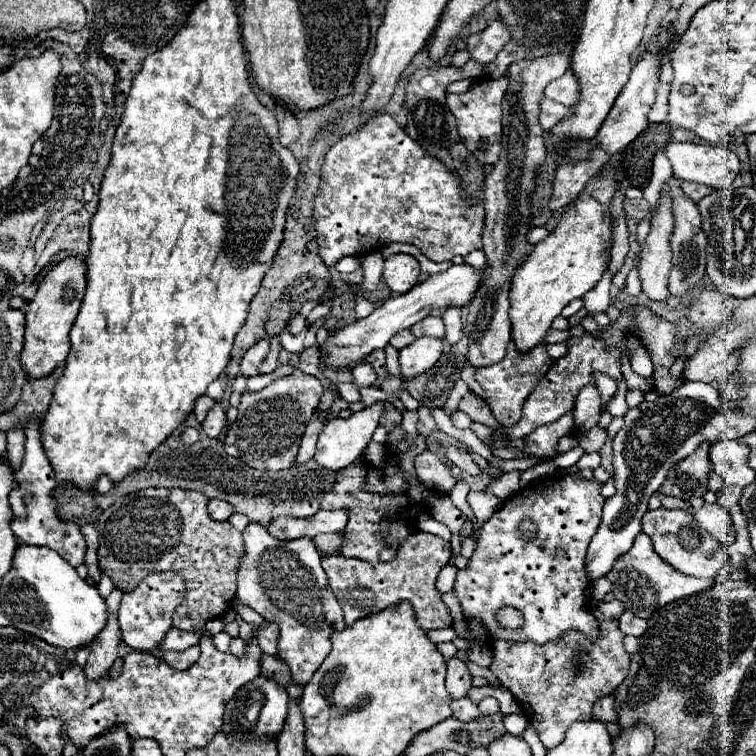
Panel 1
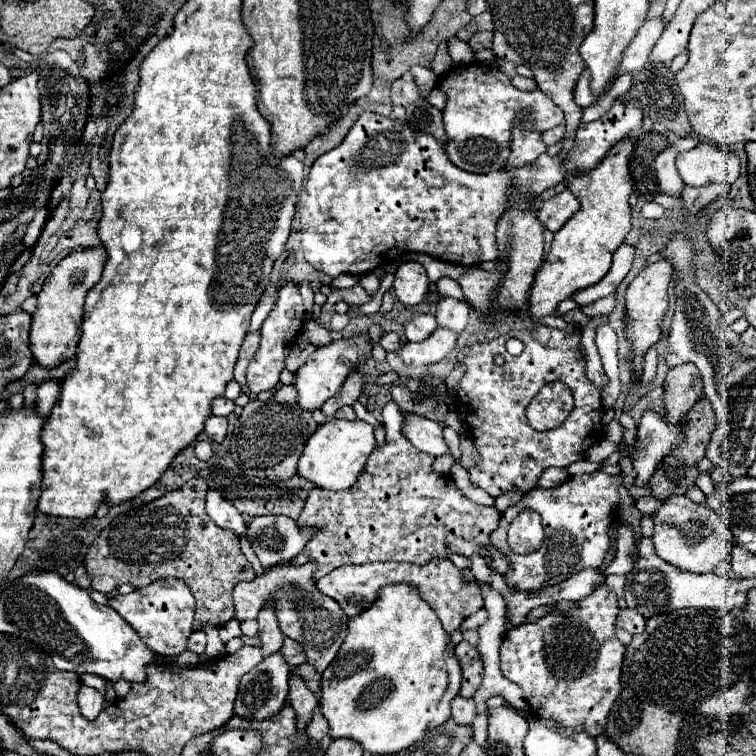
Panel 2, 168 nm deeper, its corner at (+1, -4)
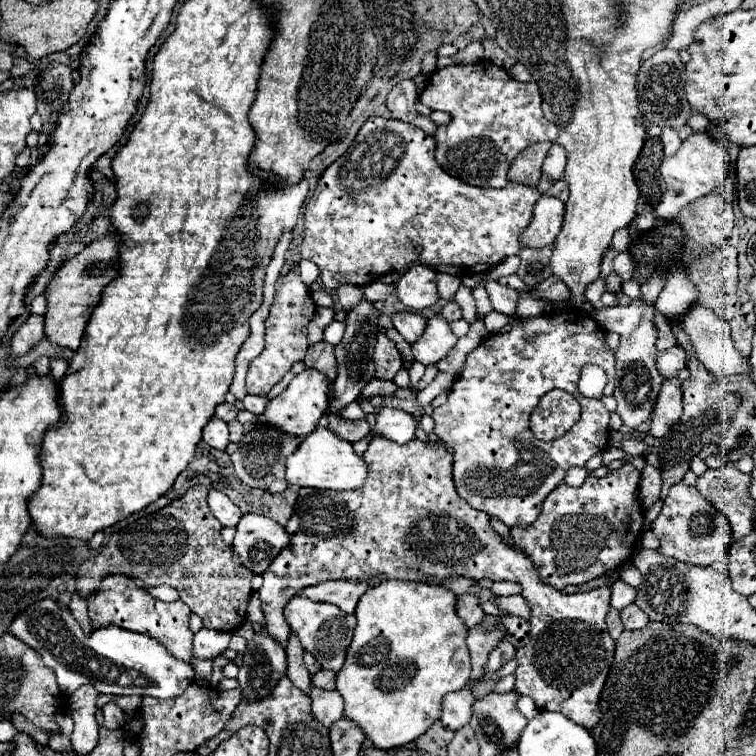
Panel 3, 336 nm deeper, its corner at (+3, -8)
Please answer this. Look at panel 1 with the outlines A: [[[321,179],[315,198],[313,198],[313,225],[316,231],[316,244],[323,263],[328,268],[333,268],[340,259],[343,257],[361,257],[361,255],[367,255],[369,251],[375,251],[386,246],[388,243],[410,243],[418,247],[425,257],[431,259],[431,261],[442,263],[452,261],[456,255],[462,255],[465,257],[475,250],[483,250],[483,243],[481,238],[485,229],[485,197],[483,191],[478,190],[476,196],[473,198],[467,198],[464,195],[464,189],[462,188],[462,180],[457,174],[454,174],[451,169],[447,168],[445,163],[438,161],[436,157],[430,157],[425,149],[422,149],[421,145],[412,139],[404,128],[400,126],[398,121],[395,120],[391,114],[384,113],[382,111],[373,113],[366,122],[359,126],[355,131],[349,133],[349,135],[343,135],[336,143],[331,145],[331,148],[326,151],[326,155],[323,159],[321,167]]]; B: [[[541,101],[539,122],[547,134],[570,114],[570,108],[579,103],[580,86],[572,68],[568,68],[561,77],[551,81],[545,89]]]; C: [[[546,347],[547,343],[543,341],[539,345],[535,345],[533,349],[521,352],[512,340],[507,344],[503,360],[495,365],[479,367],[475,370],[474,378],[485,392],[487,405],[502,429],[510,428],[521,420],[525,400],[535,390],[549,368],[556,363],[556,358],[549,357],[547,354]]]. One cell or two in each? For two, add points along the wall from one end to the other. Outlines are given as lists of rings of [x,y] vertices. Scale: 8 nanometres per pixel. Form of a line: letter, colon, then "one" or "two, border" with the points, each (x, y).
A: one
B: two, border (544, 98), (551, 98), (565, 104), (569, 108)
C: one

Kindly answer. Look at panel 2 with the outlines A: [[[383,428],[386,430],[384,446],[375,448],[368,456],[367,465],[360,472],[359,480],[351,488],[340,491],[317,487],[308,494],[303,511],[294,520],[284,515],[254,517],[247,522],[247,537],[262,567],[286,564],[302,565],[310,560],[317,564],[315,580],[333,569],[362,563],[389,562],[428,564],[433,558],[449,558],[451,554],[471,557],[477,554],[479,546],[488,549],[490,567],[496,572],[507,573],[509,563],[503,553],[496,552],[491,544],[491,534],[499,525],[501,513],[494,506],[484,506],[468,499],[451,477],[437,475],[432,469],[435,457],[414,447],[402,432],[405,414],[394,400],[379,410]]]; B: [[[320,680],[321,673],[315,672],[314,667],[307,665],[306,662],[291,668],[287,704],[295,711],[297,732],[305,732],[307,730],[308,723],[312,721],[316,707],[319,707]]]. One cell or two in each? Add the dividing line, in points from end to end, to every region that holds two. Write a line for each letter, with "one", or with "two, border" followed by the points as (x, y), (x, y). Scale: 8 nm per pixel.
A: two, border (297, 520), (296, 523), (300, 527), (310, 526), (314, 527), (316, 531), (290, 561)
B: two, border (291, 674), (294, 673), (299, 676), (317, 695)

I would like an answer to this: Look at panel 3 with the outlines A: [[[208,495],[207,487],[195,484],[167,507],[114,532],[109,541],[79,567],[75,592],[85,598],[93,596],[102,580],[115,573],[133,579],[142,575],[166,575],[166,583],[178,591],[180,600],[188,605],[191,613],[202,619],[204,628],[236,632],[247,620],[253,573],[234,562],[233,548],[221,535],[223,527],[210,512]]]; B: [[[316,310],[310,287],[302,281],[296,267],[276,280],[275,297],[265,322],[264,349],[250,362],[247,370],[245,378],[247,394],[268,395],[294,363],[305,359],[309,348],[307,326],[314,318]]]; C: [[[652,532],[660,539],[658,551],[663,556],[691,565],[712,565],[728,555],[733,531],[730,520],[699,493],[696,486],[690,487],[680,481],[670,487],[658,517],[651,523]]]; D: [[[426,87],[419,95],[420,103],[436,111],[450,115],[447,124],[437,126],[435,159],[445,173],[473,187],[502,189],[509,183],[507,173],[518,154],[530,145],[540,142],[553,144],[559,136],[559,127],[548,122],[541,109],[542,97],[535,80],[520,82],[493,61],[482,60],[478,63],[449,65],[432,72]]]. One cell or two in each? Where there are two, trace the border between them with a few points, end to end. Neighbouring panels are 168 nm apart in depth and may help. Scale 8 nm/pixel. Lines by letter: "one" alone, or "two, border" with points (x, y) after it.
A: one
B: one
C: one
D: one

